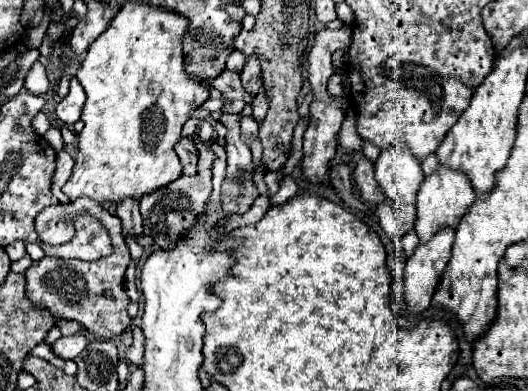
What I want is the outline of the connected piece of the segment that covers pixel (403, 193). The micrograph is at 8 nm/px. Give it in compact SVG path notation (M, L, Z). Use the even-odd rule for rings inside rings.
M392 146L380 152L374 164L374 178L380 190L396 204L414 204L424 174L406 146Z

